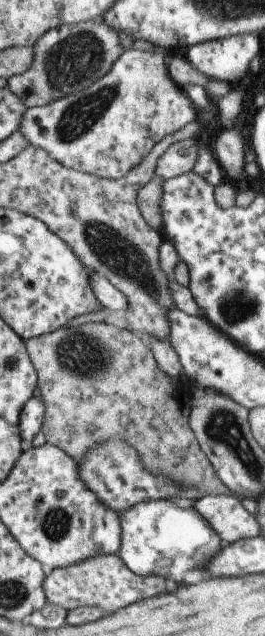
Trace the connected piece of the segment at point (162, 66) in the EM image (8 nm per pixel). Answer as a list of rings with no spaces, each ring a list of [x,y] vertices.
[[[159,47],[159,51],[142,51],[135,48],[121,53],[109,72],[91,83],[86,89],[63,96],[43,106],[26,110],[18,129],[35,148],[50,154],[60,165],[83,171],[109,180],[120,180],[150,153],[150,150],[166,136],[196,120],[212,120],[216,117],[215,104],[201,110],[190,96],[182,91],[169,76],[167,60],[171,52]]]

